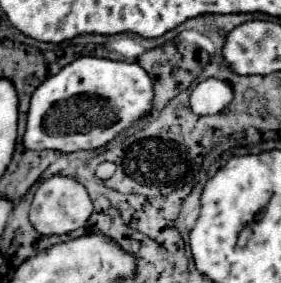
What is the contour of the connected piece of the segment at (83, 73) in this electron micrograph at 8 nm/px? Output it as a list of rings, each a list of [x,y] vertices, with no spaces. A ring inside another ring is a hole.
[[[96,56],[76,58],[58,74],[46,78],[32,94],[22,142],[28,150],[76,152],[100,148],[128,128],[134,120],[148,114],[152,96],[152,80],[140,64]],[[100,118],[108,122],[102,124]]]

